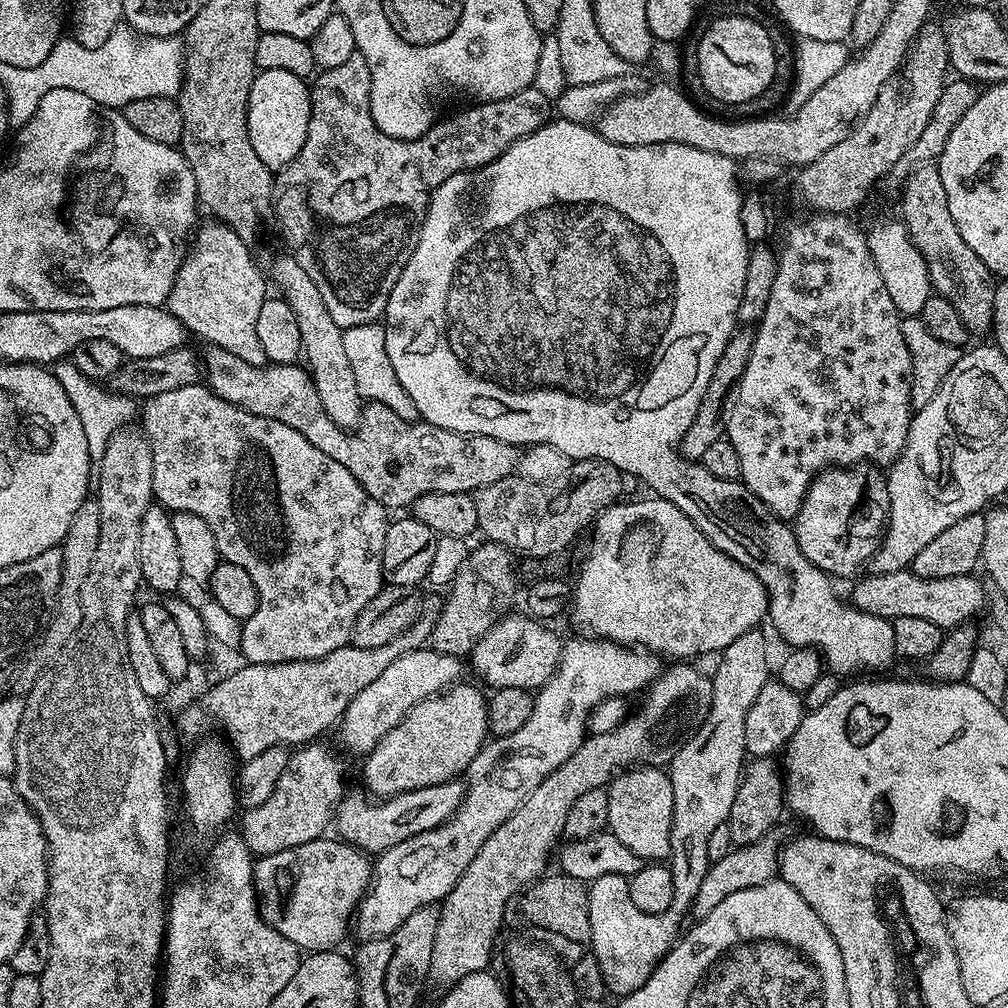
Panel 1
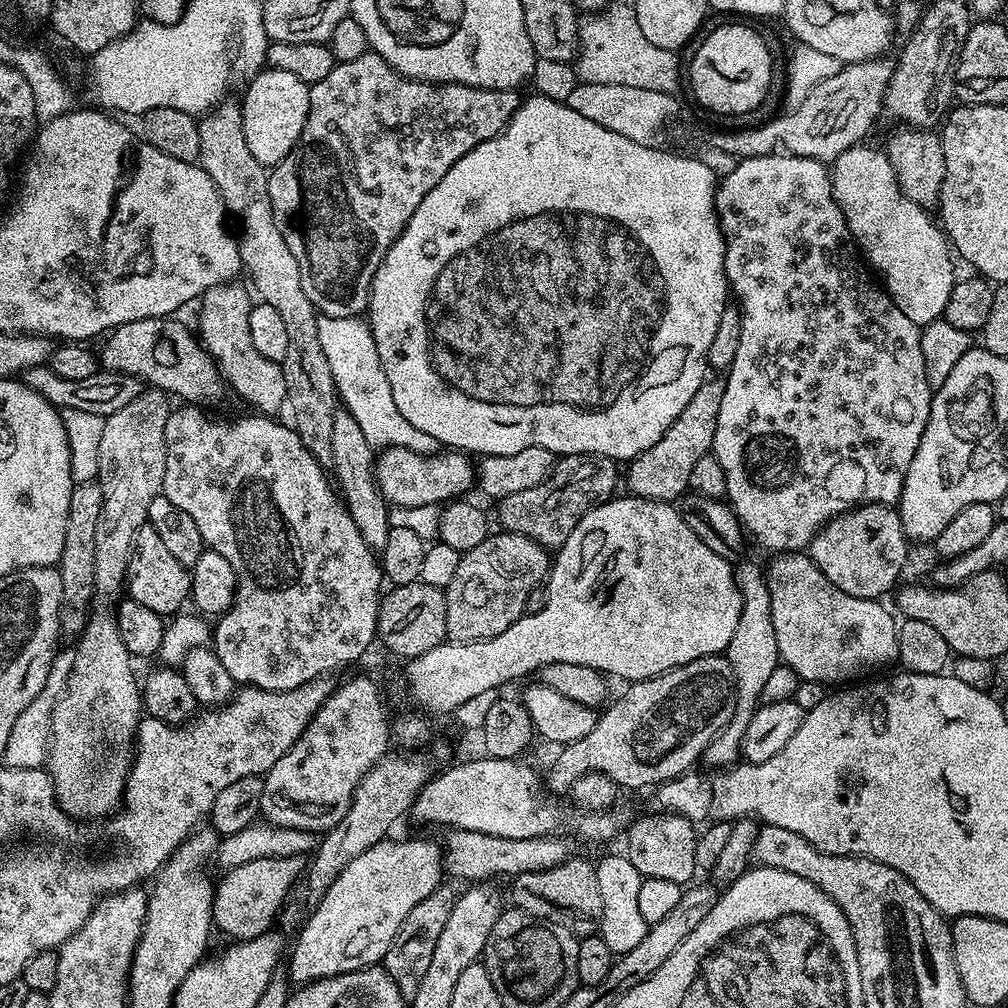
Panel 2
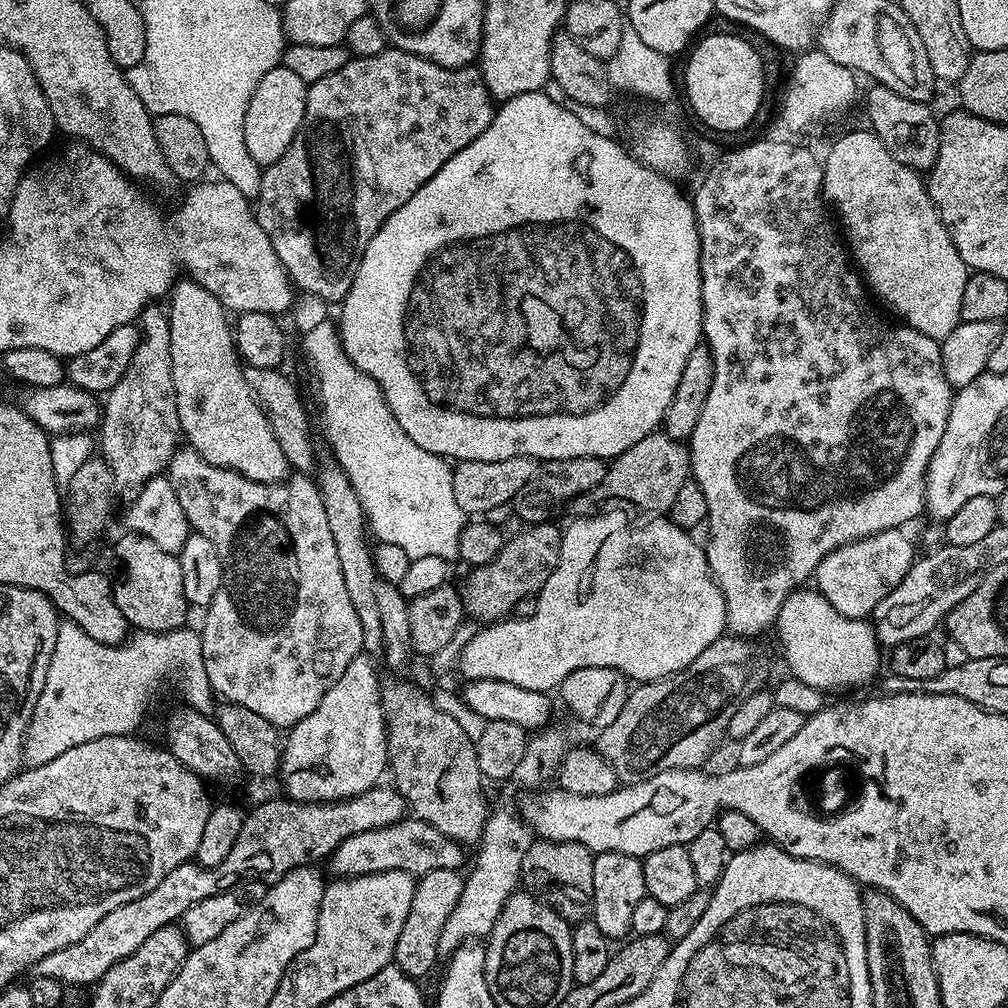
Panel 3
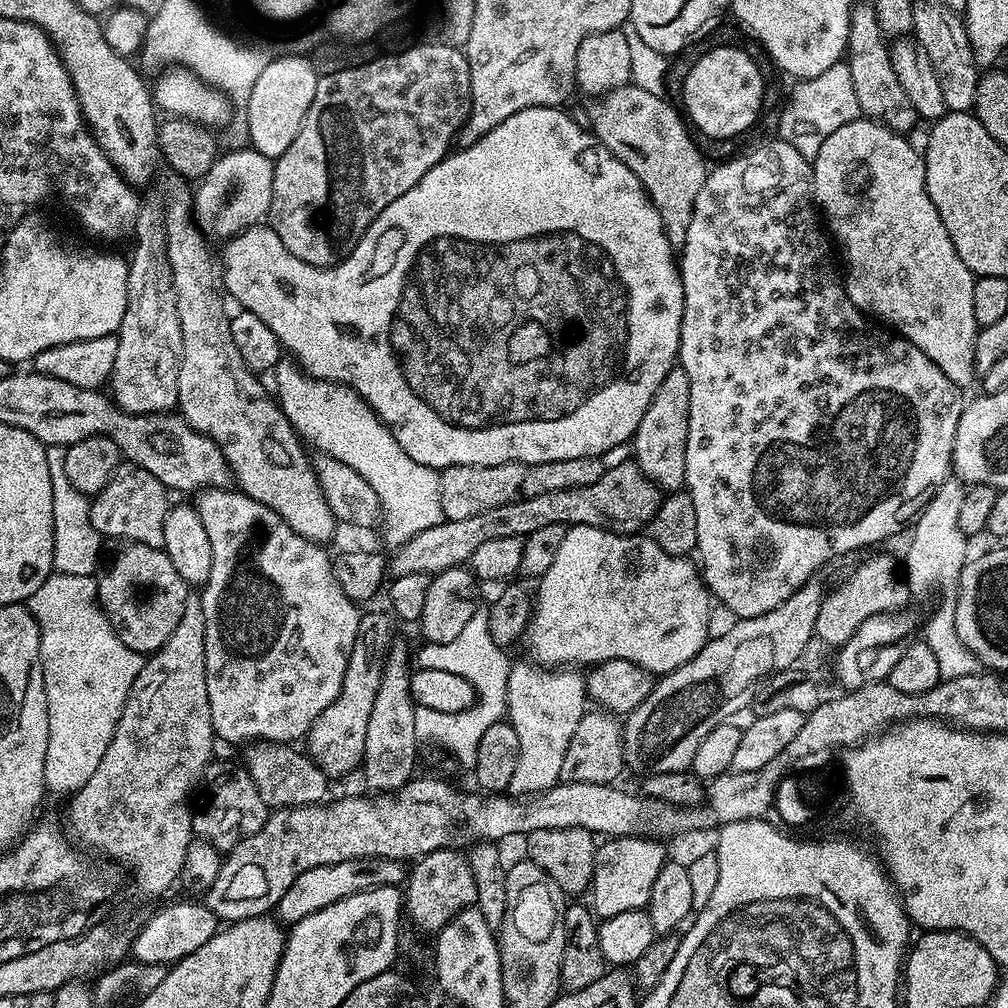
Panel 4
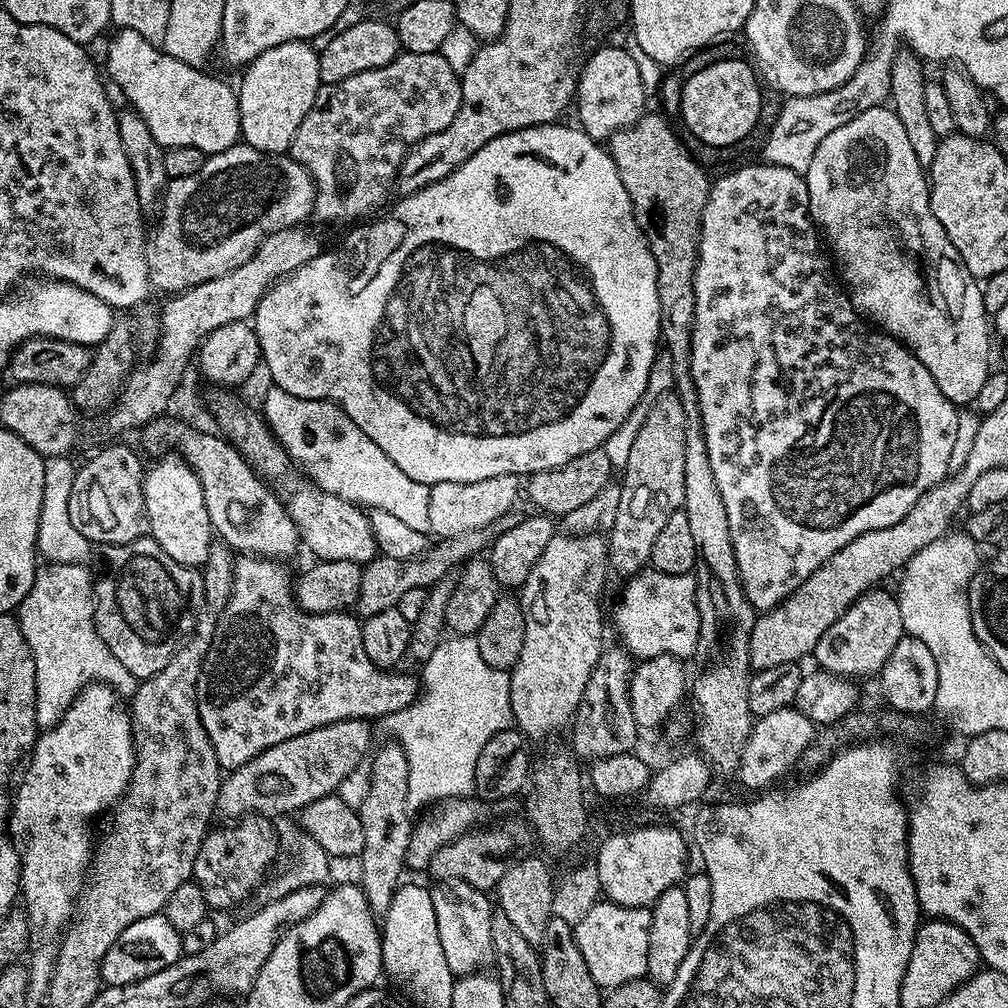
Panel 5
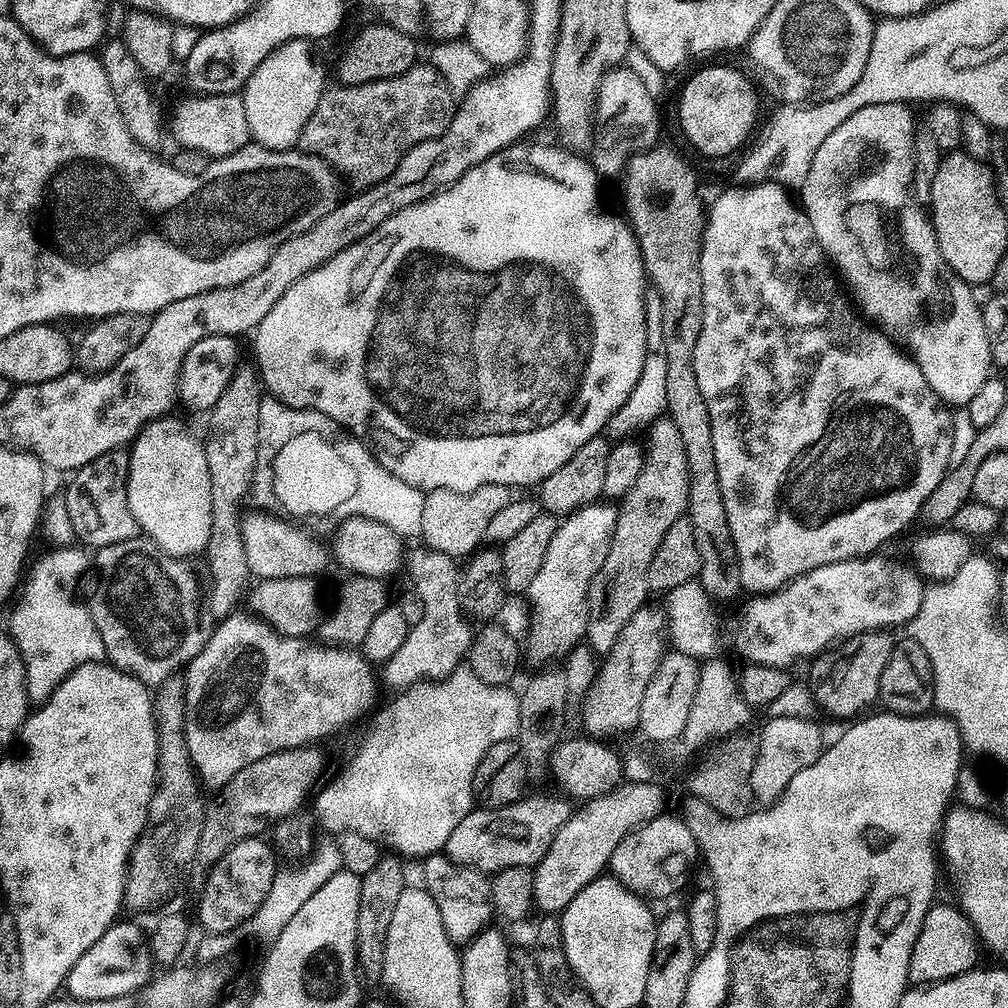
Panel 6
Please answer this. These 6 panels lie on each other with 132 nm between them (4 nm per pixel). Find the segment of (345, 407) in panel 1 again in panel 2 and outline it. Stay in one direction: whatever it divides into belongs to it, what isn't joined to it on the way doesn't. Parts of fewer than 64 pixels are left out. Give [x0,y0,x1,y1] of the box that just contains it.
[330,406,392,553]

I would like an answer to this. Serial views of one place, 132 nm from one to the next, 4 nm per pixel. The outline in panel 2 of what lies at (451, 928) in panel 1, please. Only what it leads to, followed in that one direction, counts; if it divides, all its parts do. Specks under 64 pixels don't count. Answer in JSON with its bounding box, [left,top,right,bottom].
[546,654,736,793]

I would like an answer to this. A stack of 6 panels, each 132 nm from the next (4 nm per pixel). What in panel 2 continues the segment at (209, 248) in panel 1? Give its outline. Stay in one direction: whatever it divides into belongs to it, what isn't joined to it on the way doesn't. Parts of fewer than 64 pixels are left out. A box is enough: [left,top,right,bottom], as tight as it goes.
[198,282,286,414]

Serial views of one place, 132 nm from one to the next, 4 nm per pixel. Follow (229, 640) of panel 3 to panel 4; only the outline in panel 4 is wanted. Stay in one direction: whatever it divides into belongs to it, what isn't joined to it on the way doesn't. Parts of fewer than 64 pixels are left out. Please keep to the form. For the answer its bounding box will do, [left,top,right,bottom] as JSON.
[194,488,362,745]

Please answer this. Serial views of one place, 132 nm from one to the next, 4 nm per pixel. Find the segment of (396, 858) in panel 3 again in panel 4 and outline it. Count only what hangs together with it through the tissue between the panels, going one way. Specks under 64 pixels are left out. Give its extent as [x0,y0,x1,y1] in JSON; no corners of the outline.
[274,856,405,926]

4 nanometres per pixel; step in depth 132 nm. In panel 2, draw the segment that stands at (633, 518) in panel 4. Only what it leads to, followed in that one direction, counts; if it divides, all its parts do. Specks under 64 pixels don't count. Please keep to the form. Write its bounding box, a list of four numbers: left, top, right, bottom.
[627,379,723,502]

